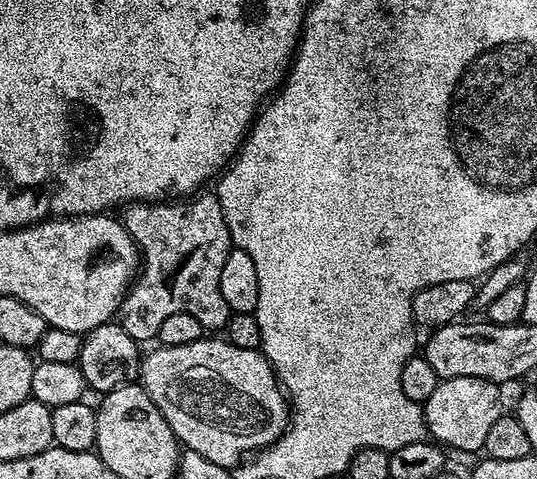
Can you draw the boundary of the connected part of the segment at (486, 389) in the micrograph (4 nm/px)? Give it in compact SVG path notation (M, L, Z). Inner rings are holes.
M446 377L438 380L431 399L423 402L427 433L436 444L449 451L467 451L476 454L484 450L491 423L503 416L501 409L502 386L487 379Z

